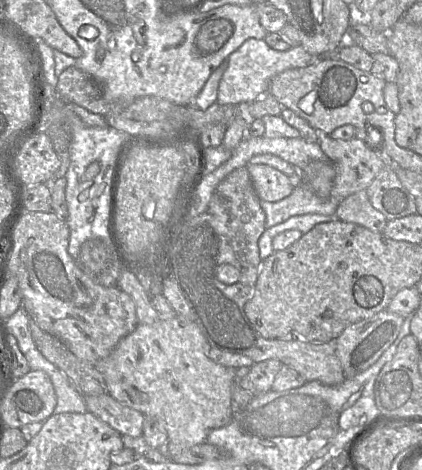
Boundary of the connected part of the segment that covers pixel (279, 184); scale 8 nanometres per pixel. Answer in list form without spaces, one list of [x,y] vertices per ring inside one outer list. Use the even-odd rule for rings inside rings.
[[[249,163],[246,167],[260,200],[280,201],[288,197],[295,188],[294,180],[269,165]]]

